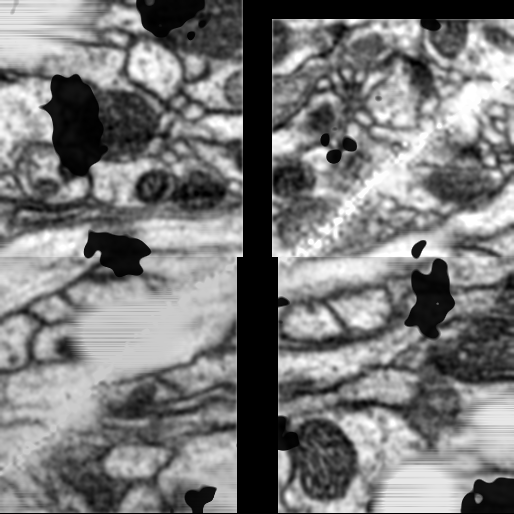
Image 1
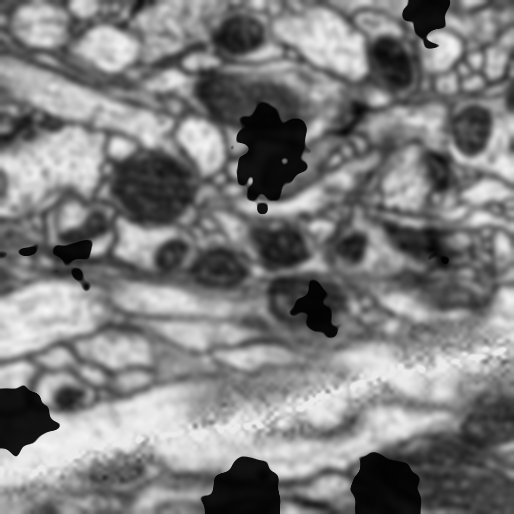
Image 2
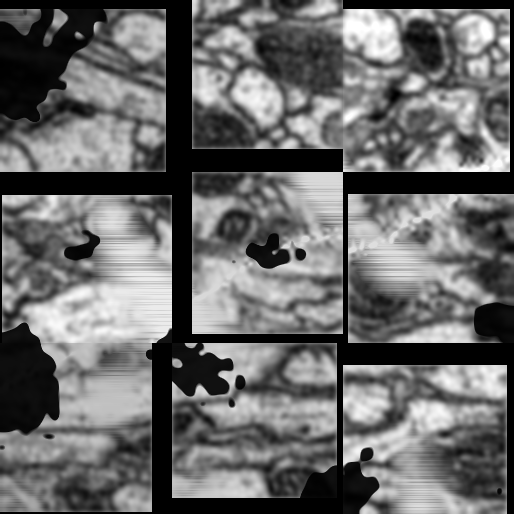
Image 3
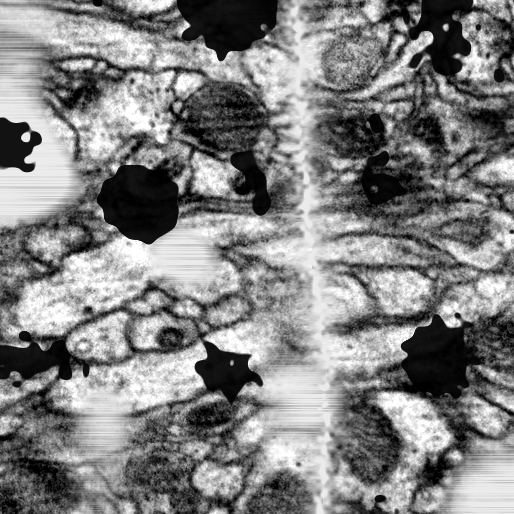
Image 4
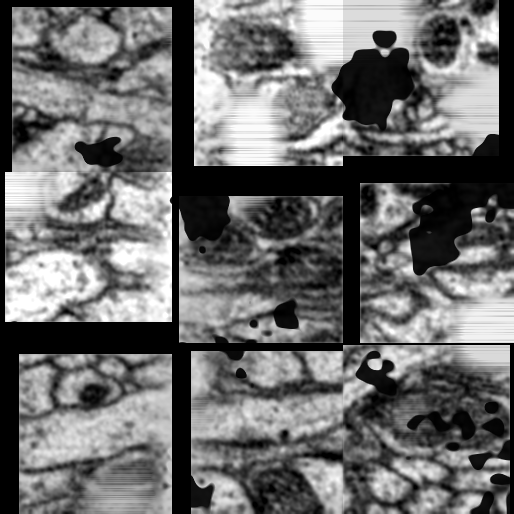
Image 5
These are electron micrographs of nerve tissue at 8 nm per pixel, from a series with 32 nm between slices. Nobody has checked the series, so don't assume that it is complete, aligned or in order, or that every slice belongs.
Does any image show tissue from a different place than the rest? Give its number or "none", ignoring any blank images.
none

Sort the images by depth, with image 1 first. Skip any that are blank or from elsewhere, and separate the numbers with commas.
1, 3, 2, 5, 4

